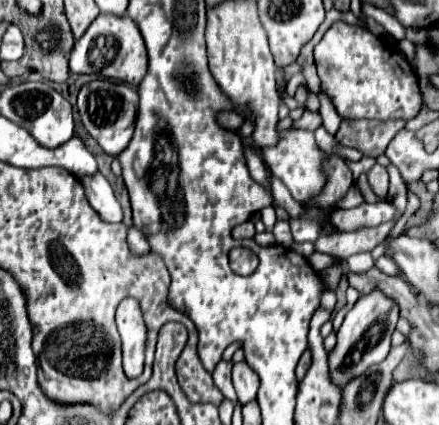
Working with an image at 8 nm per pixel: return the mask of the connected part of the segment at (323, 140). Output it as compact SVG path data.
M323 125L315 129L315 141L317 141L319 149L325 151L325 153L331 151L331 153L335 153L335 155L339 155L339 157L345 157L345 159L351 159L351 161L359 161L359 159L363 157L361 151L347 149L347 147L343 147L343 145L339 145L339 143L337 143L337 141L335 141L327 131L325 131Z

